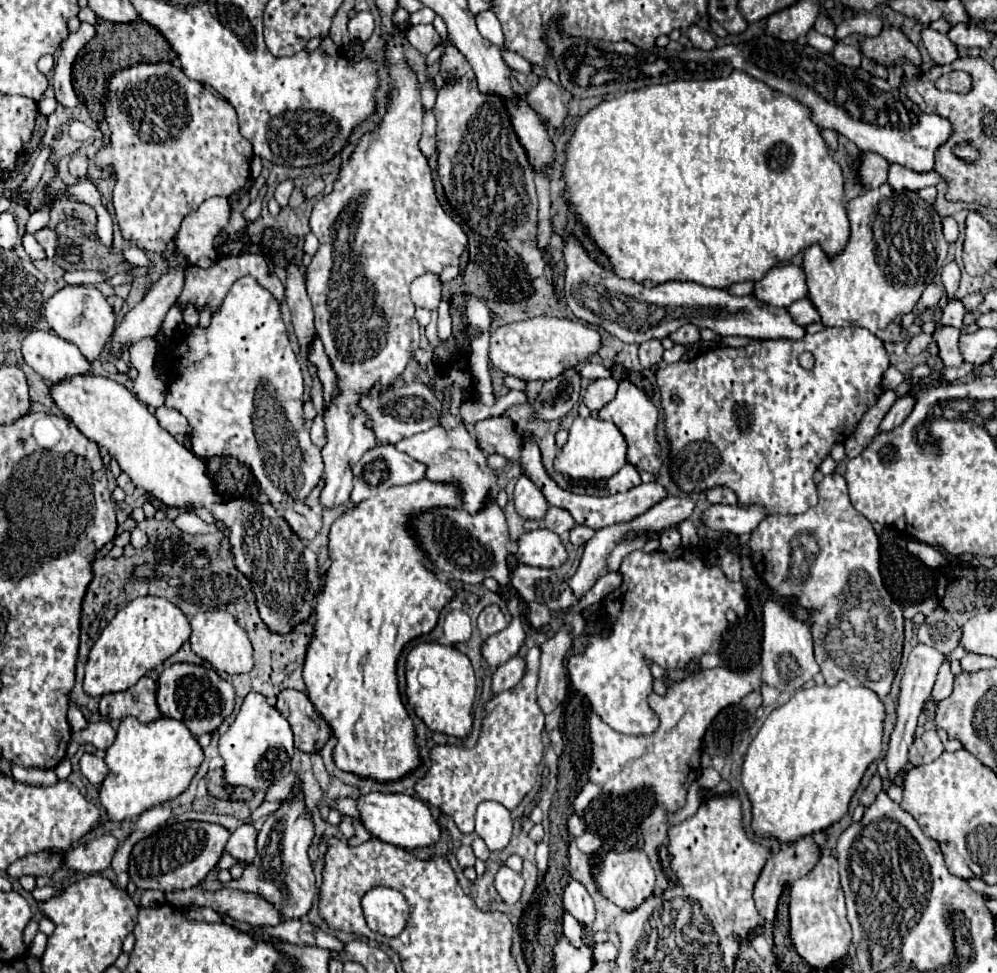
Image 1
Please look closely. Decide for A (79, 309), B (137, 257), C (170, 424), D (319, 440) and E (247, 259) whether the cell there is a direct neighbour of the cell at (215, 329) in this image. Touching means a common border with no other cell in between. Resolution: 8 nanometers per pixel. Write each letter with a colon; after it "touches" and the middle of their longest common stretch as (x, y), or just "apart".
A: apart
B: apart
C: touches (182, 415)
D: touches (313, 442)
E: touches (257, 282)

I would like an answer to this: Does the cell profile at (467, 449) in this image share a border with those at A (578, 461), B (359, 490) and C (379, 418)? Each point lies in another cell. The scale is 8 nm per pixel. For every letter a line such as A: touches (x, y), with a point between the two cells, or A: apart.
A: apart
B: touches (412, 458)
C: touches (417, 433)

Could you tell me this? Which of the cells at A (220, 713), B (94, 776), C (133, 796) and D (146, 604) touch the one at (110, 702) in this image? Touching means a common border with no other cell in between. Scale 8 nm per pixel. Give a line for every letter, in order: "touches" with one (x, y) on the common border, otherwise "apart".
A: touches (156, 698)
B: apart
C: touches (139, 720)
D: touches (123, 690)

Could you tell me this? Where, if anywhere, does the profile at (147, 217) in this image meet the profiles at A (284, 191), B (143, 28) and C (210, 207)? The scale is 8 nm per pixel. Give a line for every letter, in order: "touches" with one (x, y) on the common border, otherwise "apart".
A: apart
B: touches (118, 72)
C: touches (195, 211)

